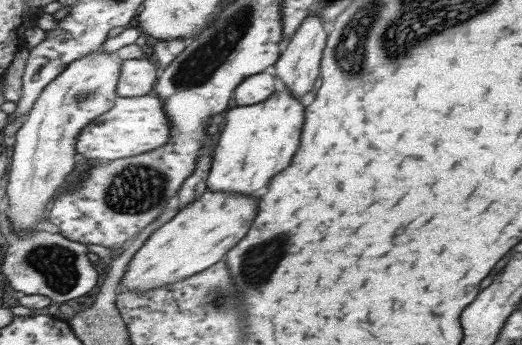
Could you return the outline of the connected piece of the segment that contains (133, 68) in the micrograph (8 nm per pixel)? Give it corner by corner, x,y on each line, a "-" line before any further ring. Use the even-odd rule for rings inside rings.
141,58
141,60
123,60
115,94
119,98
147,96
157,78
159,78
159,68
153,66
151,60
145,60
145,58

